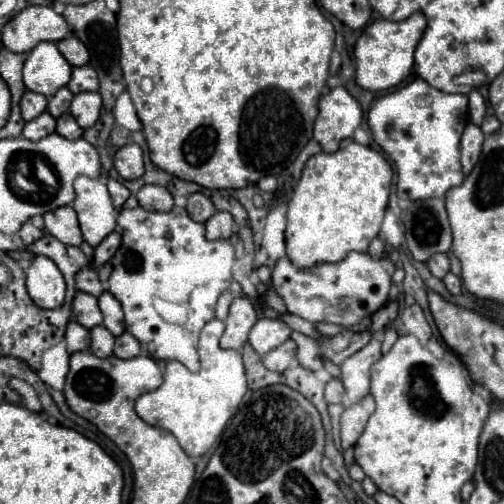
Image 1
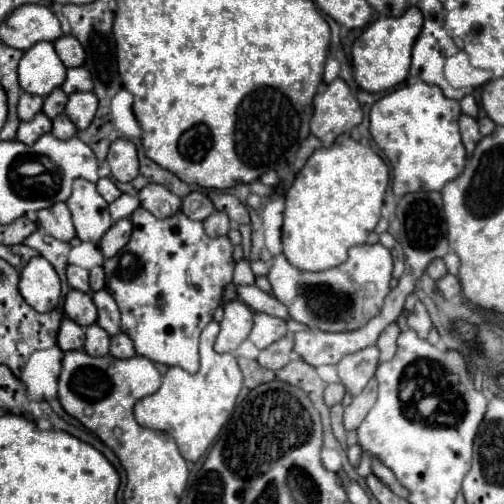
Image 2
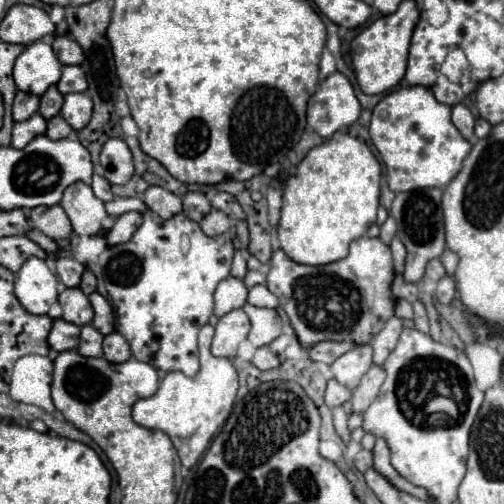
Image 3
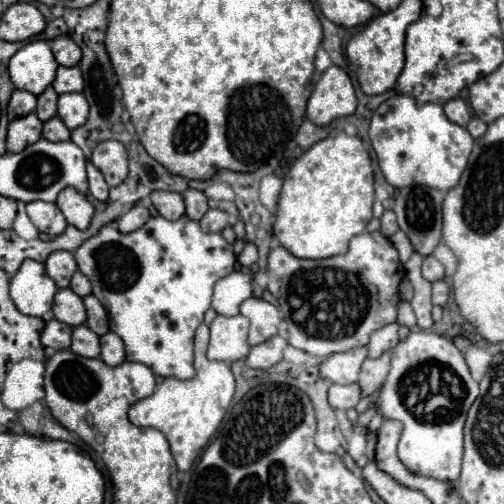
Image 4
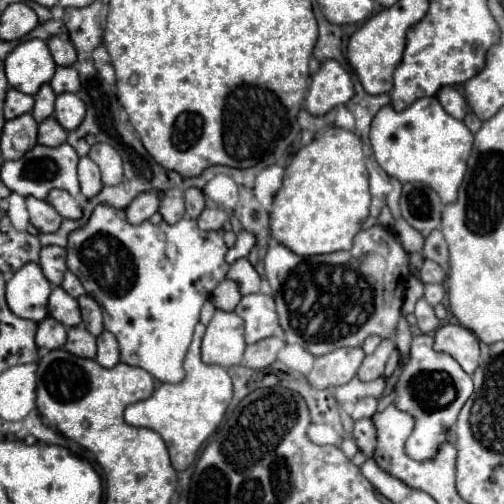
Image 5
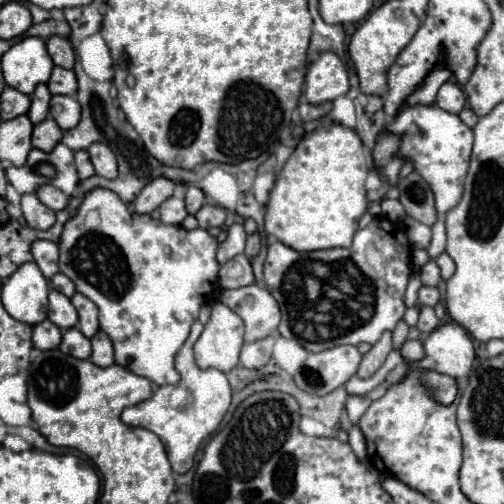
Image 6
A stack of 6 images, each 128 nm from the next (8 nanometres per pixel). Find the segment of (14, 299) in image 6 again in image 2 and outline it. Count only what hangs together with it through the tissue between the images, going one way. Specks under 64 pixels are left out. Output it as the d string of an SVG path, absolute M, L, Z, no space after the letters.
M34 256L20 272L20 294L38 312L50 312L60 302L60 278L54 266L42 258Z

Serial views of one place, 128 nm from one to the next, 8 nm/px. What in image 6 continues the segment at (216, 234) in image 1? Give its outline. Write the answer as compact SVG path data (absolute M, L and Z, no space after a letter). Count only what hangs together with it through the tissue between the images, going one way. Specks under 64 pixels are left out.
M204 204L198 214L196 214L196 220L198 220L198 226L200 228L214 228L214 226L222 226L224 220L226 220L226 210L220 208L220 206L210 206L210 204Z

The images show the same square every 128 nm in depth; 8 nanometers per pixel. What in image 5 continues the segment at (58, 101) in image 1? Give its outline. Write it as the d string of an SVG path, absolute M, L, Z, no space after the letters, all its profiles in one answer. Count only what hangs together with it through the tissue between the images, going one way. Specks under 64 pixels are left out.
M44 84L38 94L34 96L36 104L34 104L34 110L32 110L32 116L36 118L36 122L44 122L46 118L52 116L54 112L54 100L56 100L56 94L52 92L52 88L48 84Z

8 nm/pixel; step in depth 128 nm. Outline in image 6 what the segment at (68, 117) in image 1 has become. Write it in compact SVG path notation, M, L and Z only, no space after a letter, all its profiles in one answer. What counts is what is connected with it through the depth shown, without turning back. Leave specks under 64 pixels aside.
M50 116L34 126L34 134L32 134L32 146L44 152L50 152L60 140L62 140L62 130L56 124L56 120L52 120Z

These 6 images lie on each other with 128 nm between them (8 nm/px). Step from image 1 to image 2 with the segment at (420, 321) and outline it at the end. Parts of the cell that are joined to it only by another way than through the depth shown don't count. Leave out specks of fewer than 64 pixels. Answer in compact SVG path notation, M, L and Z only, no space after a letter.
M416 302L414 312L410 312L410 314L406 316L406 324L408 324L420 338L426 338L426 336L428 336L430 328L432 328L432 322L430 322L430 316L428 316L428 312L426 312L426 308L424 308L422 302Z

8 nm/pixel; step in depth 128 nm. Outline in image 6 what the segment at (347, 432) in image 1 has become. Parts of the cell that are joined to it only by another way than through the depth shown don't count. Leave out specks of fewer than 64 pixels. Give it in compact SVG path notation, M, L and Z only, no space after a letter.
M384 332L384 336L372 346L372 350L368 354L364 354L362 364L358 368L358 376L360 378L372 376L384 364L384 360L386 360L386 356L388 356L390 350L392 350L392 334Z

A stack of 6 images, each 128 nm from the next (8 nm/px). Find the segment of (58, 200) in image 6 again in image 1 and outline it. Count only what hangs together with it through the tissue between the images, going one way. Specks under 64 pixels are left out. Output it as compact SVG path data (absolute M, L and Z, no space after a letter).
M78 176L74 182L76 200L72 208L78 214L84 240L90 246L98 246L110 232L116 230L116 210L108 196L106 182L102 178Z

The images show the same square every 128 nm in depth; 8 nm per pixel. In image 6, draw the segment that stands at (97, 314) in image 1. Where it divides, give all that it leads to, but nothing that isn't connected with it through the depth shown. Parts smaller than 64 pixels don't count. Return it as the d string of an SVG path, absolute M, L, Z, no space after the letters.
M52 290L48 298L50 298L48 320L52 320L62 330L74 328L78 324L78 314L76 314L76 308L72 306L70 298L66 298L62 292L56 292L56 290Z

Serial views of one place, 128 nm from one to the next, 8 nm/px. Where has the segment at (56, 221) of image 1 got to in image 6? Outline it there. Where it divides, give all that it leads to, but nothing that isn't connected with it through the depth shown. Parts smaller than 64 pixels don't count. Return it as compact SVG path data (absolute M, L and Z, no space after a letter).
M36 194L22 196L22 212L28 226L36 230L48 230L56 222L56 212L44 206Z

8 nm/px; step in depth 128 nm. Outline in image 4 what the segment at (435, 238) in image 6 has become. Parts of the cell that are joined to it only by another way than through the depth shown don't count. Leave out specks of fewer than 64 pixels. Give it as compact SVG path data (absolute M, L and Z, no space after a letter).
M438 244L438 248L434 250L432 256L444 264L444 268L446 268L446 276L448 276L448 278L456 272L458 260L456 260L456 256L452 254L452 250L450 250L446 244Z

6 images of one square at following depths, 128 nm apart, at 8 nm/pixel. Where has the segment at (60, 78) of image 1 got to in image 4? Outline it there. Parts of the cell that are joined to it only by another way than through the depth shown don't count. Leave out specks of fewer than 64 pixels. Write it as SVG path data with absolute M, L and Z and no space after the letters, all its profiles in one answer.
M32 40L22 46L10 60L8 70L14 86L32 94L42 94L56 78L56 60L48 42Z

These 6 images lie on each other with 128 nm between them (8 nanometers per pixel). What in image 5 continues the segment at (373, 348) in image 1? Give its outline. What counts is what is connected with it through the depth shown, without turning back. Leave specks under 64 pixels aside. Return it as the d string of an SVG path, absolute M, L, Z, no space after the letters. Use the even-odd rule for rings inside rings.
M344 346L332 354L320 356L314 362L312 372L306 376L308 382L316 388L330 388L346 384L356 376L362 360L370 356L362 350L362 346ZM365 353L365 357L364 357Z

